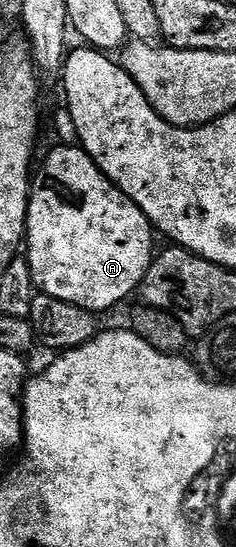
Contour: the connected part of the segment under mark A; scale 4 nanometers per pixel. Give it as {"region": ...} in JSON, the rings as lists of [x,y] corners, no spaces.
{"region":[[[57,146],[57,149],[42,162],[41,169],[39,169],[38,172],[36,169],[29,190],[29,213],[25,219],[24,243],[27,245],[27,248],[29,244],[27,259],[38,293],[50,296],[51,298],[59,298],[63,302],[71,302],[75,306],[79,306],[83,310],[94,314],[102,314],[101,312],[107,311],[108,308],[115,307],[120,300],[127,299],[132,292],[134,295],[134,293],[140,289],[143,278],[147,274],[147,270],[153,264],[155,255],[153,236],[155,237],[155,229],[143,214],[143,210],[139,210],[139,206],[135,206],[135,202],[131,202],[131,198],[127,198],[127,194],[123,194],[123,190],[116,188],[115,185],[101,173],[99,165],[85,153],[84,148],[80,146]]]}

